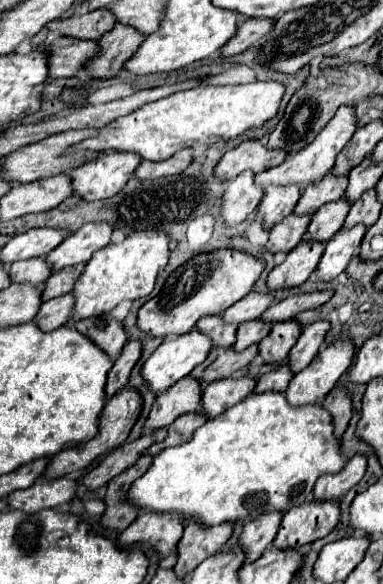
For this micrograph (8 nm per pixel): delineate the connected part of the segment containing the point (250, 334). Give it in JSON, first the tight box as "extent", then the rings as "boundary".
{"extent":[232,320,272,352],"boundary":[[[254,320],[252,324],[242,324],[242,326],[238,326],[238,330],[236,330],[236,342],[234,342],[232,350],[242,352],[242,350],[246,350],[248,346],[258,344],[264,336],[268,336],[270,328],[272,328],[270,324],[264,324],[264,322],[260,322],[260,320]]]}

